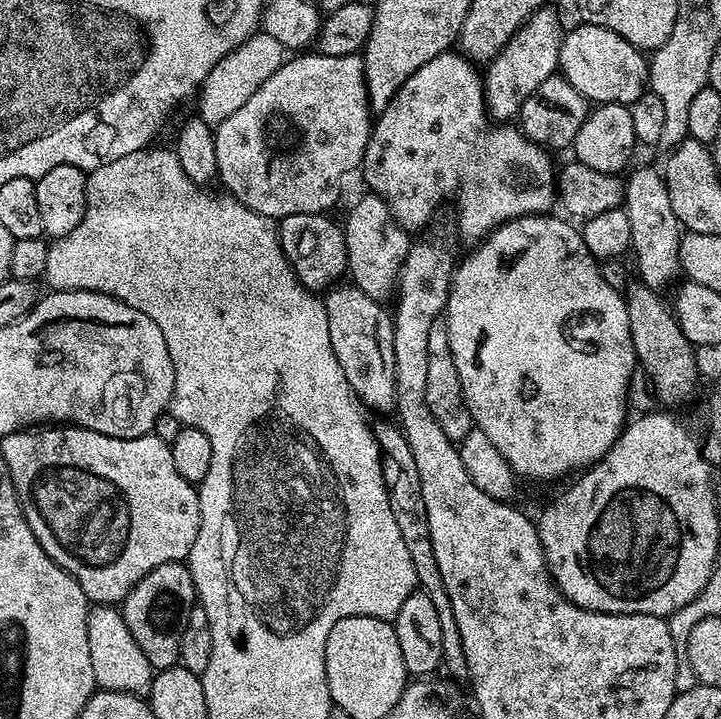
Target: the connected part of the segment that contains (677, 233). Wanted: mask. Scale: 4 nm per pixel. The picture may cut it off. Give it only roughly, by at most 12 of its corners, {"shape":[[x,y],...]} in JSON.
{"shape":[[661,169],[624,180],[639,283],[681,275],[682,226]]}

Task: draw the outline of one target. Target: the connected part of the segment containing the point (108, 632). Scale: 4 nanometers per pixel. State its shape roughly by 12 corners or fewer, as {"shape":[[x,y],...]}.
{"shape":[[89,607],[97,689],[147,697],[154,669],[124,613]]}

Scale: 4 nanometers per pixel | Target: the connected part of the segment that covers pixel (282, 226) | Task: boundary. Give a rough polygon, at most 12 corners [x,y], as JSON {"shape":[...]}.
{"shape":[[290,214],[280,245],[320,294],[348,272],[344,229],[331,215]]}

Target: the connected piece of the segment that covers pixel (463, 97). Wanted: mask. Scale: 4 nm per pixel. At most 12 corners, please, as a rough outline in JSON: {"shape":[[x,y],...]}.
{"shape":[[449,50],[375,117],[362,173],[409,230],[553,211],[549,149]]}

